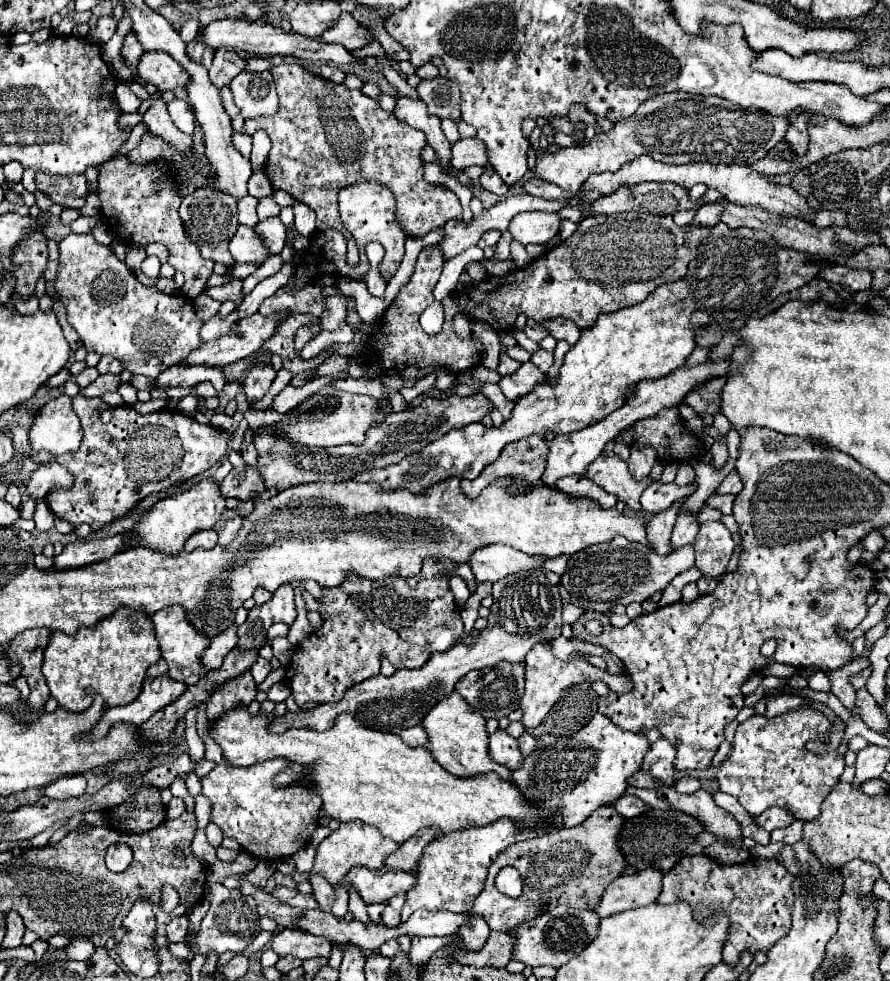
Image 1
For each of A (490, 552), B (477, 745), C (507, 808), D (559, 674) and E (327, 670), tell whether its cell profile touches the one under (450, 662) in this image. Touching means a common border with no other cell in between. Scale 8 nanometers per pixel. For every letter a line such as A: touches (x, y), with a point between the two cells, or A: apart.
A: touches (517, 572)
B: touches (433, 705)
C: touches (331, 727)
D: touches (533, 647)
E: touches (428, 658)

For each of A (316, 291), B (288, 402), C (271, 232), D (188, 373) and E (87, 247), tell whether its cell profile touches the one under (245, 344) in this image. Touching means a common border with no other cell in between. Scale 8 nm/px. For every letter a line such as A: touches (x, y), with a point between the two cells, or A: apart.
A: touches (271, 313)
B: apart
C: apart
D: touches (201, 365)
E: touches (189, 353)

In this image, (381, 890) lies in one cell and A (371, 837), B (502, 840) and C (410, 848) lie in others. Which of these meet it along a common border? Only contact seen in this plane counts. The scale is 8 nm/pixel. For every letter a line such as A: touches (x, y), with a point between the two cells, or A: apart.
A: touches (359, 866)
B: touches (414, 884)
C: touches (398, 869)

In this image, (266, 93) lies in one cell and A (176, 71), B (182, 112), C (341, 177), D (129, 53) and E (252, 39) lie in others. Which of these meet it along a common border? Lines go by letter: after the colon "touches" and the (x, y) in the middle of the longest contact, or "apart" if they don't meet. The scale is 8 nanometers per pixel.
A: apart
B: apart
C: touches (277, 100)
D: apart
E: apart

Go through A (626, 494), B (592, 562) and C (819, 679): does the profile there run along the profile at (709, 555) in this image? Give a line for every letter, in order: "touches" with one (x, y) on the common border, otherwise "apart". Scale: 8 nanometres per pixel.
A: apart
B: touches (693, 555)
C: apart

